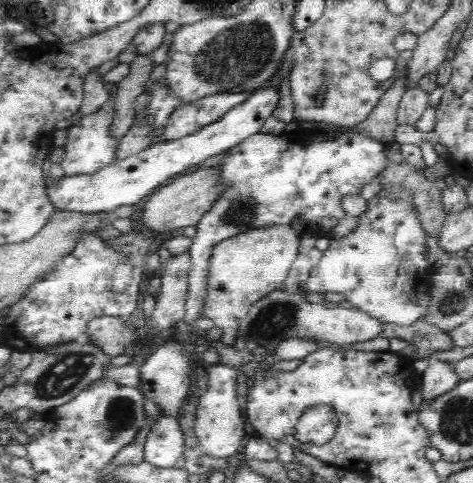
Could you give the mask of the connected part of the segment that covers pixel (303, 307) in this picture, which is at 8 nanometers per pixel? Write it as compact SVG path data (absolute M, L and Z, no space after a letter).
M276 290L253 305L248 315L240 321L236 335L246 342L254 342L263 347L277 346L286 337L319 338L332 344L346 345L370 341L384 335L384 323L358 308L339 307L335 303L332 308L324 308L322 304L307 302L302 294L290 295Z

